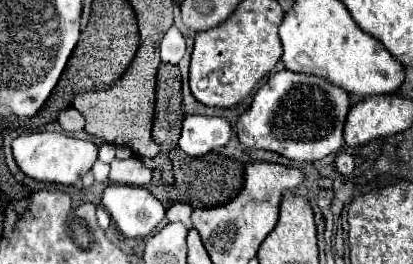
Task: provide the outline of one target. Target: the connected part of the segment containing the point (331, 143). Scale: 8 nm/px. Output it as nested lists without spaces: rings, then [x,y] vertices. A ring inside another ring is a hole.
[[[284,69],[268,77],[268,83],[264,83],[254,95],[252,107],[238,119],[238,139],[244,147],[270,149],[296,161],[318,161],[344,147],[344,117],[348,111],[350,95],[342,87],[326,81],[324,77]]]

